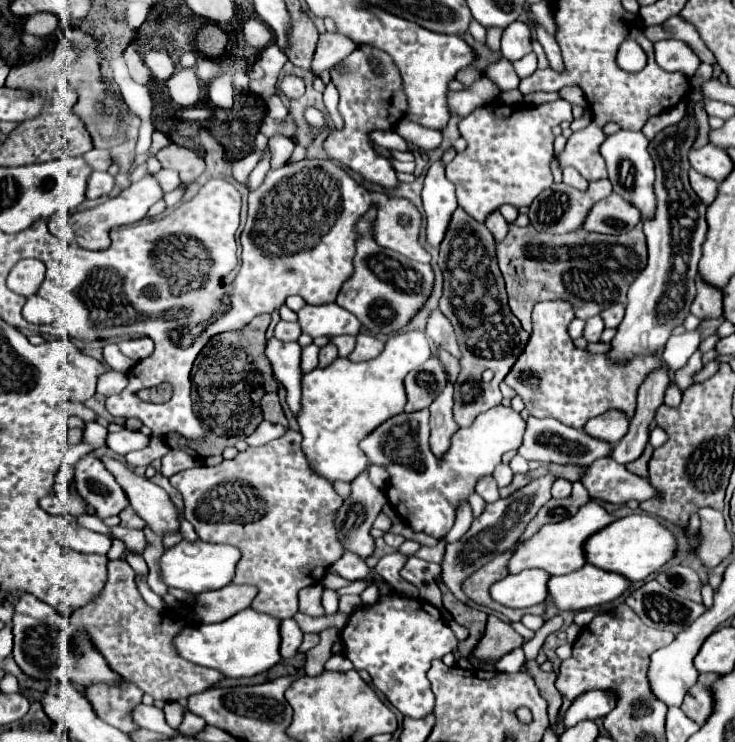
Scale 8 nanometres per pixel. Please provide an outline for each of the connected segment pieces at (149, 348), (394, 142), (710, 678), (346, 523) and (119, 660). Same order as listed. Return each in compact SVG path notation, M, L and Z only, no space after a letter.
M148 337L118 341L118 347L120 347L120 351L124 355L136 357L136 361L142 361L142 359L146 359L146 357L150 357L154 353L154 343Z
M374 131L372 141L388 151L408 151L406 142L396 131Z
M700 675L698 683L688 691L684 703L682 703L682 711L694 719L698 725L704 725L704 721L708 719L708 715L712 713L712 695L710 695L710 685L718 679L718 675Z
M364 469L352 483L352 493L350 497L344 501L344 505L340 507L340 511L336 513L336 529L338 529L338 537L340 543L344 545L344 549L350 549L354 553L358 553L362 559L366 559L368 555L372 555L374 551L374 539L370 537L370 527L374 523L374 519L378 517L380 509L386 503L386 497L380 493L380 489L376 489L370 479L368 479L368 469Z
M124 559L108 561L108 581L98 597L98 601L76 609L70 615L70 625L78 631L86 631L88 639L98 647L100 655L106 659L108 667L120 677L138 685L144 693L162 701L178 701L188 695L200 693L224 679L220 671L210 667L198 667L174 651L174 637L186 627L194 627L196 595L190 595L174 609L158 611L150 607L136 589L134 571L128 569Z

